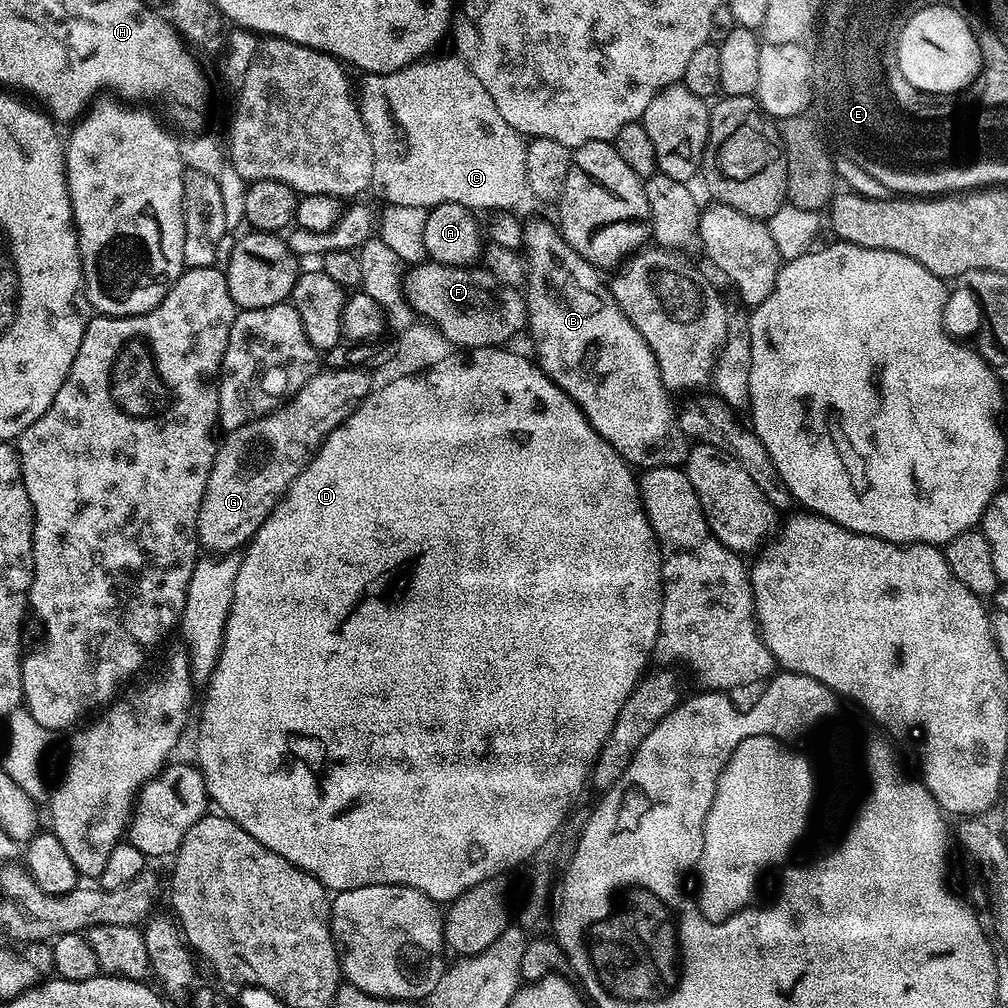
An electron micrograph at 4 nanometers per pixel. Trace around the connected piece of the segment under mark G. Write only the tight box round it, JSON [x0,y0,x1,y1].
[196,368,373,554]

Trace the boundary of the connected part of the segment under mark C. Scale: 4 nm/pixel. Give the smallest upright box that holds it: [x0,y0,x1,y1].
[358,54,528,210]

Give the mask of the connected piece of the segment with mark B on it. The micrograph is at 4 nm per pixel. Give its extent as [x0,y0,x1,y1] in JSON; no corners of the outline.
[521,218,690,470]

